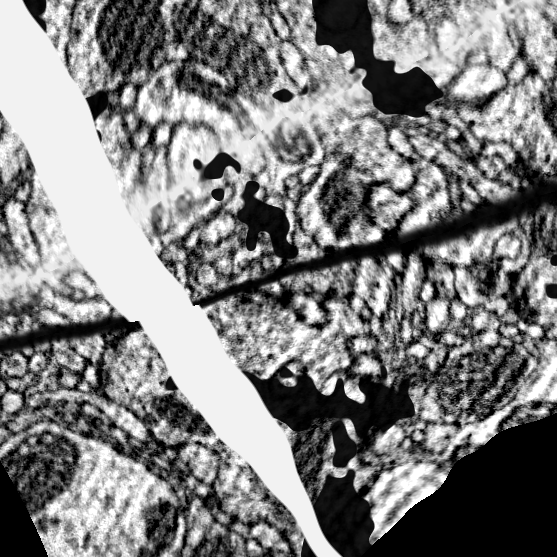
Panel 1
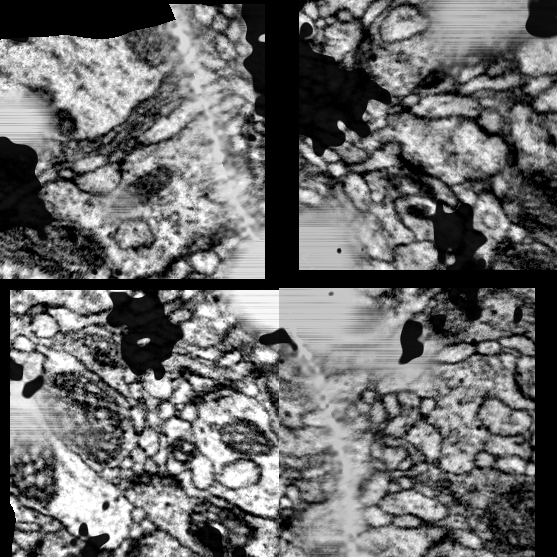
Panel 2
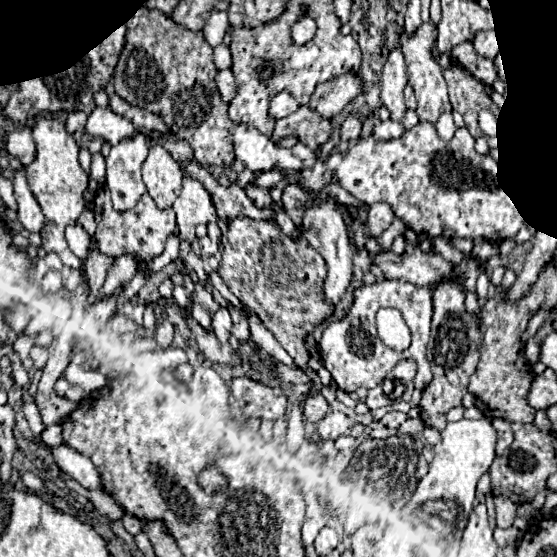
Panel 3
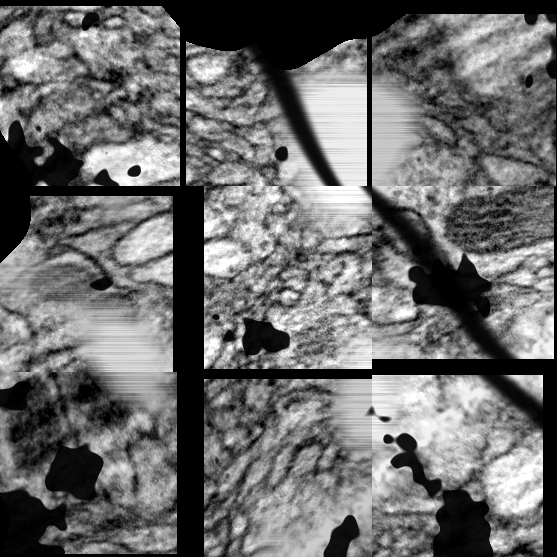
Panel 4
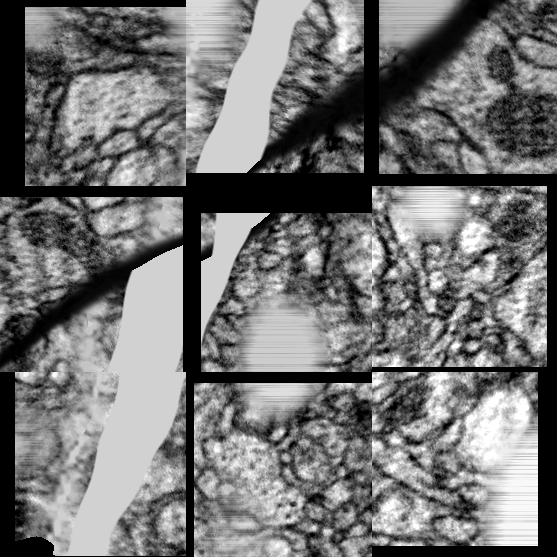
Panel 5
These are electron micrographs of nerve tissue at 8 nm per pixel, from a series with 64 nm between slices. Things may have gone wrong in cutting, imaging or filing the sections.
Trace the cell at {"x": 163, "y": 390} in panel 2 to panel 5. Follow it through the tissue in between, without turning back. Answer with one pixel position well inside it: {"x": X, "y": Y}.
{"x": 476, "y": 236}

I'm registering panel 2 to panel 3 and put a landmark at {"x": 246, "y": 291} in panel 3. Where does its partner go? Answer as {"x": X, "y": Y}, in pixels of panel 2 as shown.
{"x": 279, "y": 350}

